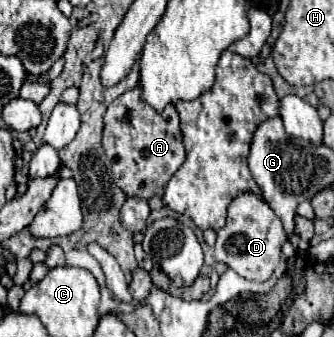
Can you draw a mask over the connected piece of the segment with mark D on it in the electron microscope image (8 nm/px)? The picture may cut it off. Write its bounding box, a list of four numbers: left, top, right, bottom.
[214,193,286,281]

